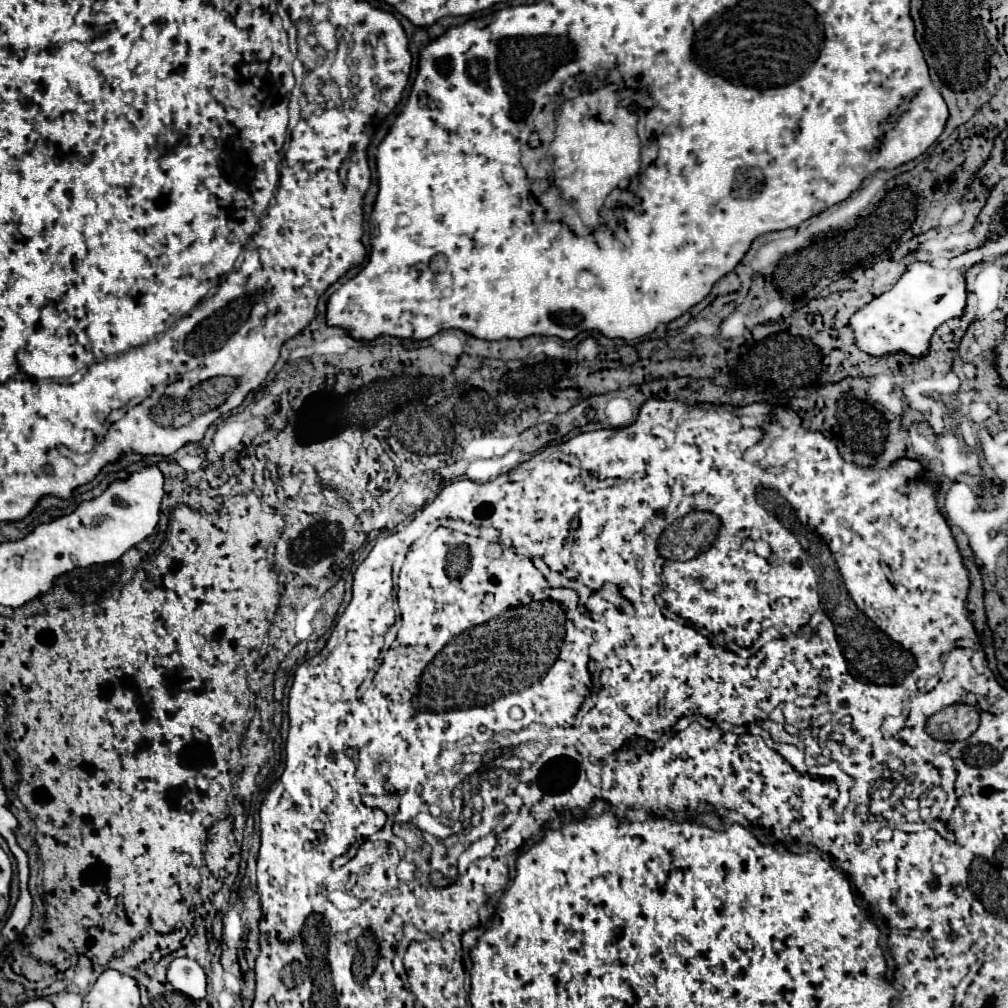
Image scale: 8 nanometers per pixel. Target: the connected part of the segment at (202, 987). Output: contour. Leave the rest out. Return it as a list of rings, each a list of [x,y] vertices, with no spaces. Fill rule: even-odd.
[[[176,958],[168,970],[170,984],[194,1000],[206,996],[206,974],[196,960]]]

